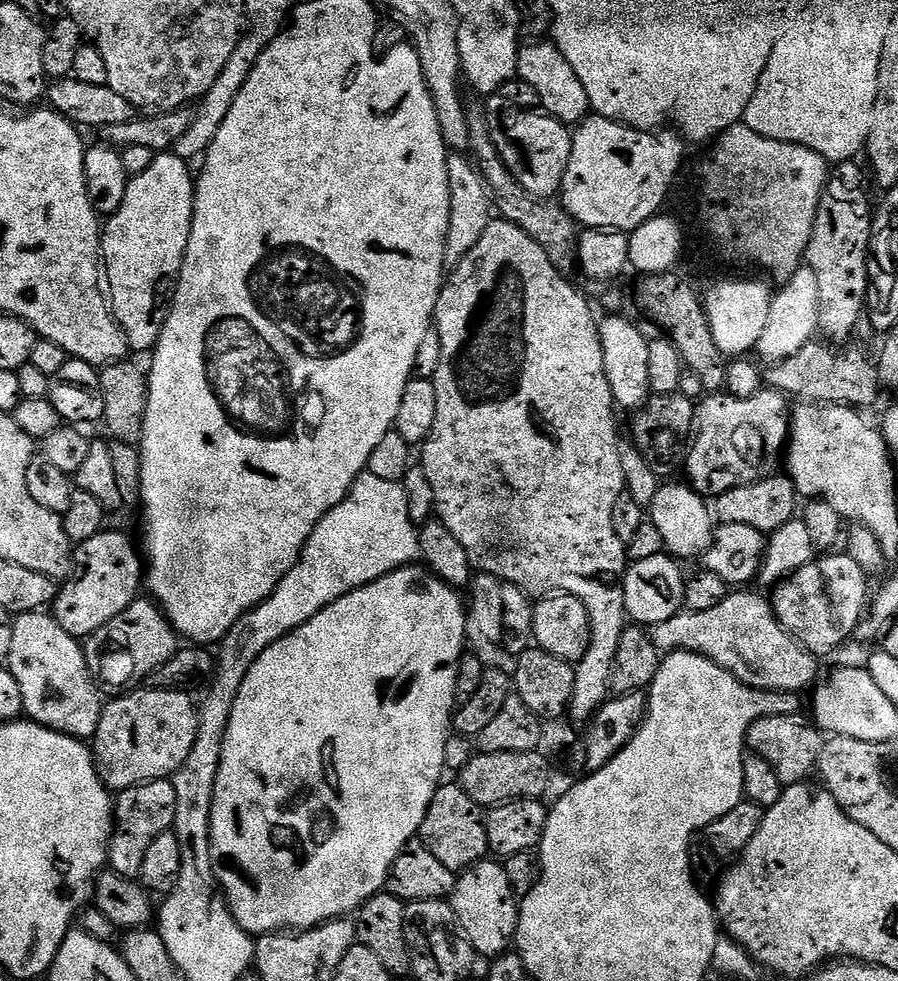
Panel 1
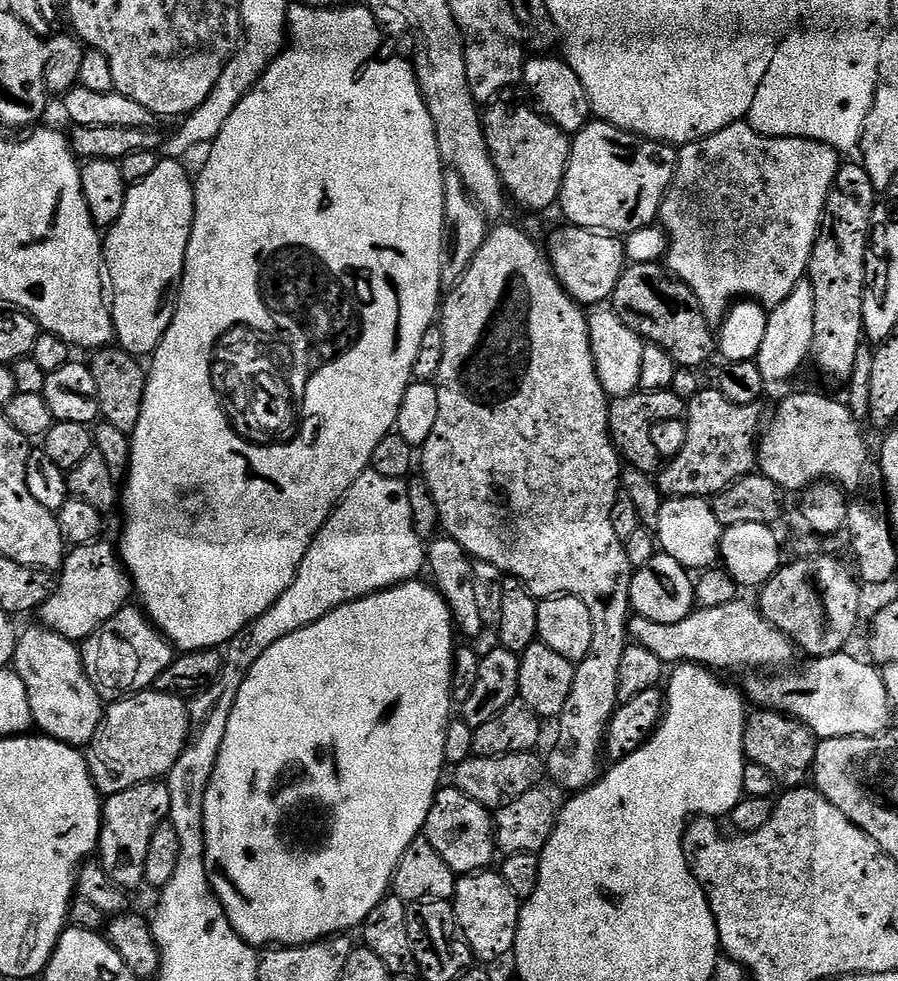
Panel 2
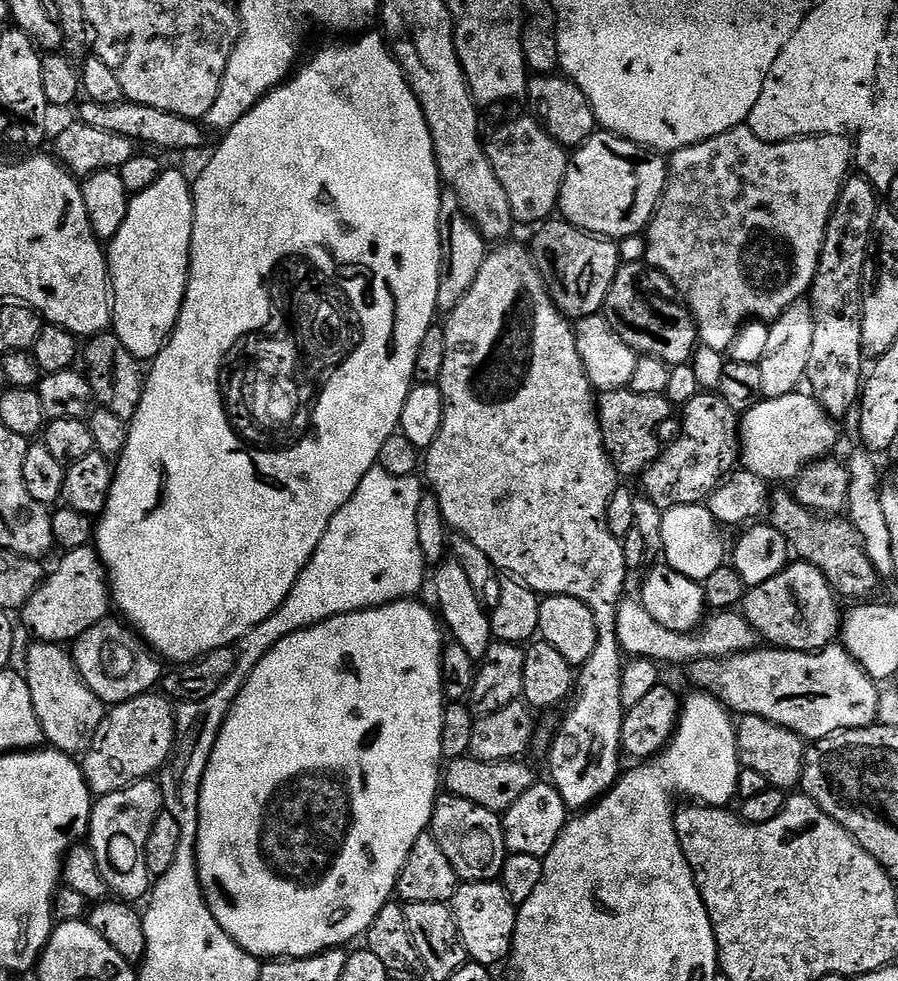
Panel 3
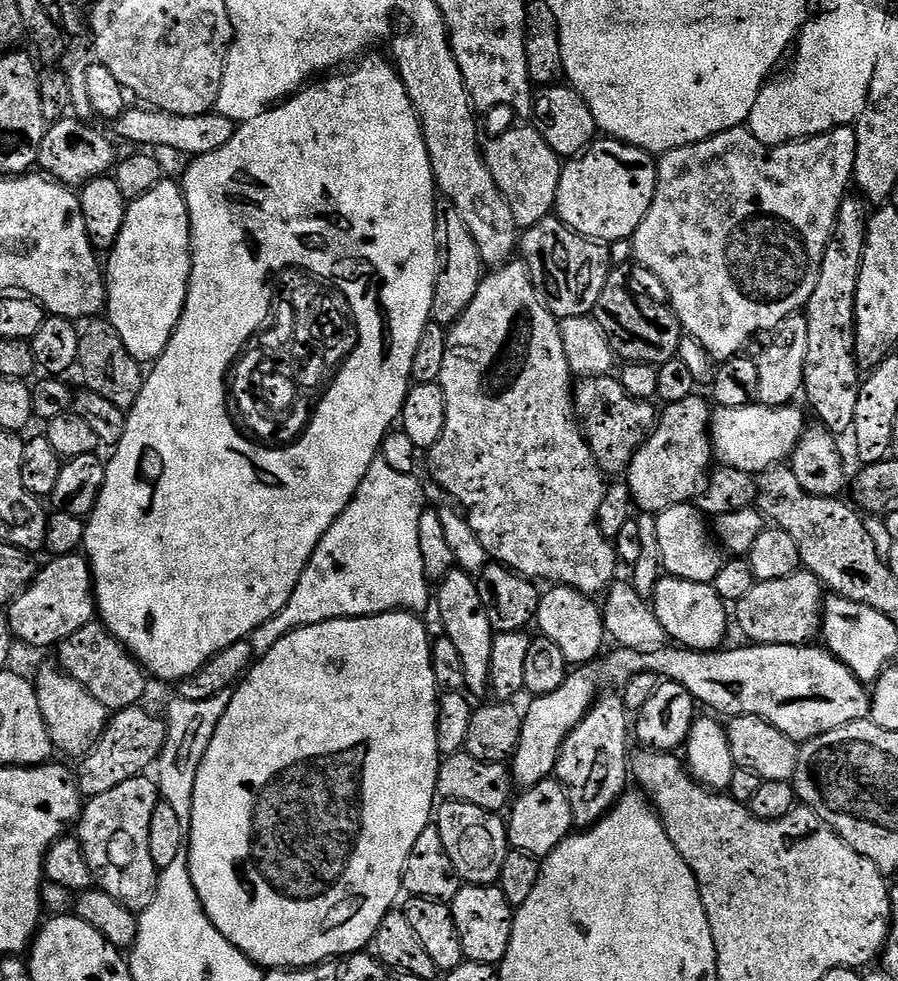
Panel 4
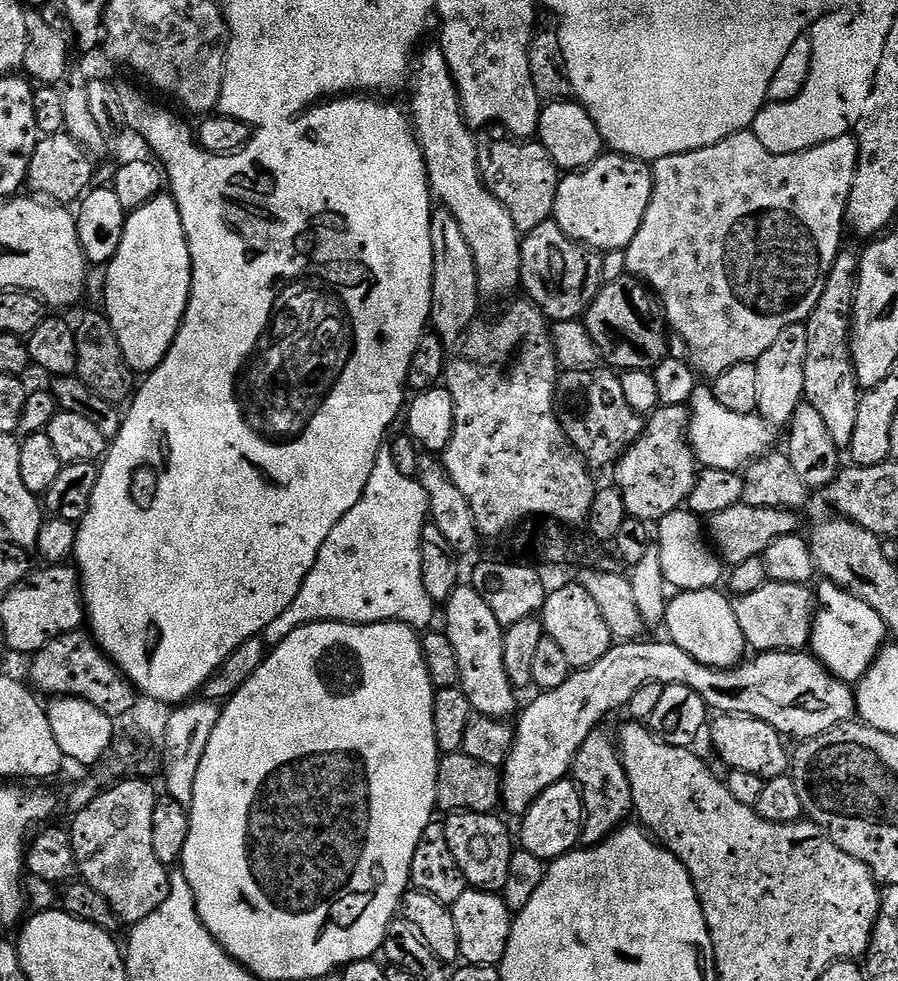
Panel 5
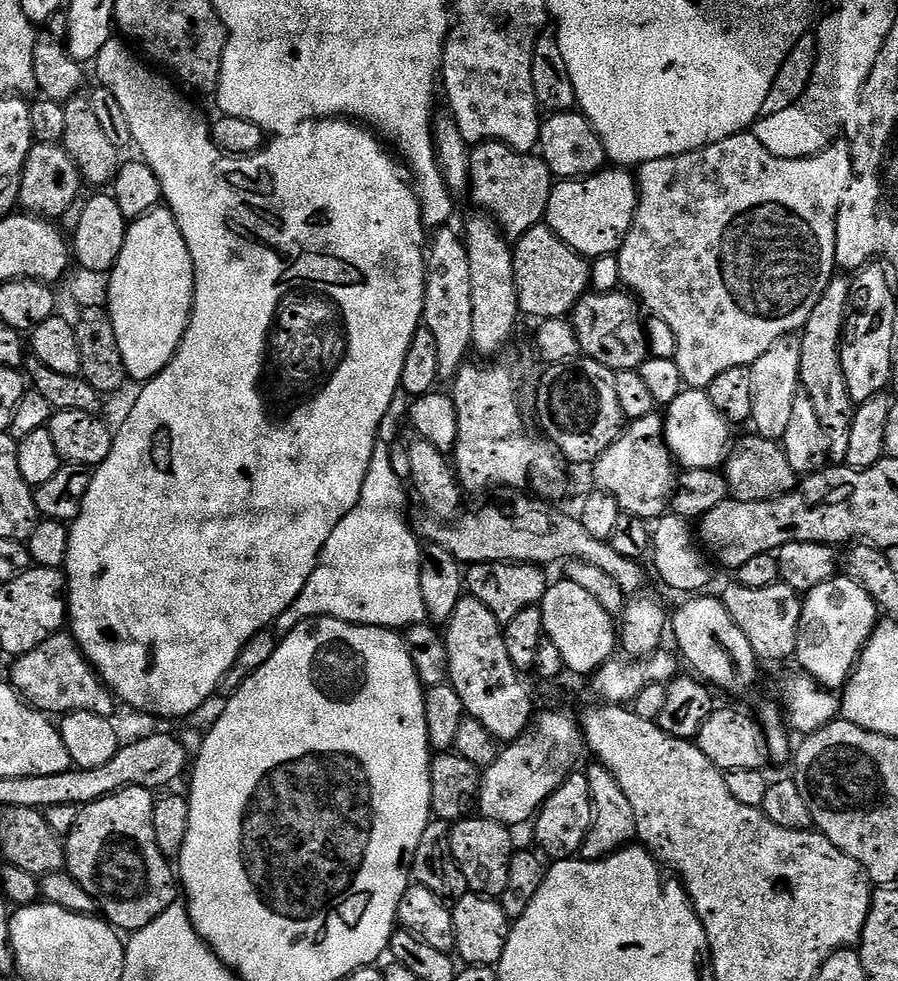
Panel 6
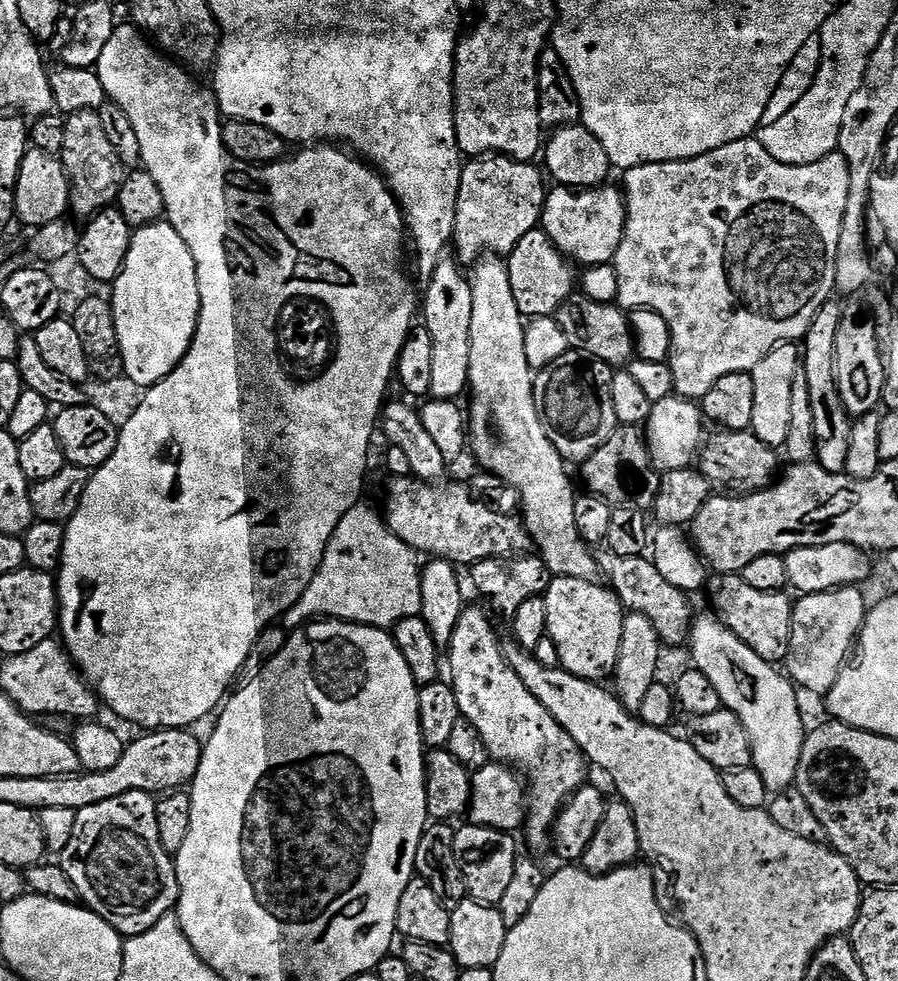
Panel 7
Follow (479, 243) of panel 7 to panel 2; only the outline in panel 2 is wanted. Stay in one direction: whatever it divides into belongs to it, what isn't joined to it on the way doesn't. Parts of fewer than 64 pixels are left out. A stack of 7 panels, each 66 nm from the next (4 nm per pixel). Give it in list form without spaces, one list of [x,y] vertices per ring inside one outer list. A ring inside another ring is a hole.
[[[496,102],[491,105],[489,112],[482,116],[484,137],[490,158],[504,183],[507,195],[512,196],[528,212],[544,212],[548,207],[555,205],[560,199],[562,182],[566,178],[566,166],[572,153],[569,133],[558,126],[554,126],[539,111],[528,108],[507,108],[506,105]]]

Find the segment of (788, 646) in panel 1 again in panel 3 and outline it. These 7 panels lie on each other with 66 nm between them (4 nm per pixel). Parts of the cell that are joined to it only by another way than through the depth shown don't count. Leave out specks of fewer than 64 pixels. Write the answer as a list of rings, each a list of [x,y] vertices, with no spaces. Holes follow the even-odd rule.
[[[636,598],[621,600],[616,618],[616,629],[621,653],[641,660],[654,660],[664,666],[667,664],[686,666],[693,660],[705,660],[715,656],[735,656],[737,652],[753,651],[758,644],[756,631],[739,611],[720,610],[709,615],[702,626],[693,631],[675,632],[666,630],[662,622],[654,622],[654,618],[646,614],[643,604]]]

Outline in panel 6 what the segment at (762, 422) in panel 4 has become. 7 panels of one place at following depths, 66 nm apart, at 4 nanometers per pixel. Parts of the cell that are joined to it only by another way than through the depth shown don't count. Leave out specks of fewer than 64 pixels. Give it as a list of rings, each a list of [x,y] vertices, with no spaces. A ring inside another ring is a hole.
[[[688,388],[674,398],[666,406],[664,416],[664,441],[672,452],[672,458],[681,469],[715,468],[719,469],[730,455],[733,447],[733,429],[728,419],[718,410],[714,410],[714,402],[710,402],[707,391],[699,388]]]

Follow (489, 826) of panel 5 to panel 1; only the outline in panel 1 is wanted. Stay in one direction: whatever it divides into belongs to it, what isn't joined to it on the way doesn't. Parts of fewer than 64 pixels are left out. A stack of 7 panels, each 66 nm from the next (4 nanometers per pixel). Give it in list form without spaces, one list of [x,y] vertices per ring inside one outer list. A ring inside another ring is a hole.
[[[441,783],[426,810],[418,839],[424,843],[426,850],[430,850],[430,854],[434,854],[434,858],[438,858],[438,862],[442,862],[442,866],[459,874],[489,855],[485,815],[485,809],[476,804],[470,794],[462,791],[459,783]]]

